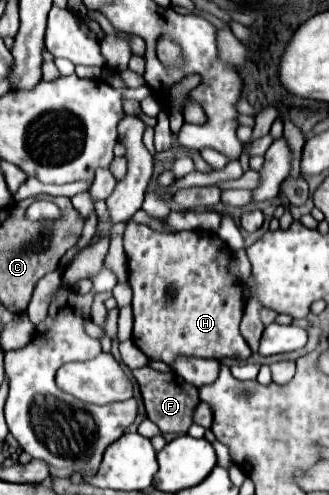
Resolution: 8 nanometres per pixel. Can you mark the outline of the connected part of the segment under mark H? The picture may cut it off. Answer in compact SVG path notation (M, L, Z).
M130 224L124 232L124 250L126 250L126 256L128 256L128 278L130 278L130 286L134 290L134 300L132 300L132 308L134 308L134 344L144 352L148 354L148 358L154 358L154 360L162 360L166 364L170 364L176 356L184 354L184 356L198 356L198 358L216 358L216 360L222 360L222 358L236 358L236 360L248 360L252 350L250 346L246 344L246 340L242 338L238 326L240 326L240 320L242 320L242 312L244 312L244 306L242 306L242 288L240 288L240 282L228 272L228 264L230 264L230 250L228 254L220 254L220 248L222 248L222 242L220 238L212 236L212 234L206 234L206 232L178 232L178 234L158 234L154 232L152 228L132 228L134 224Z

